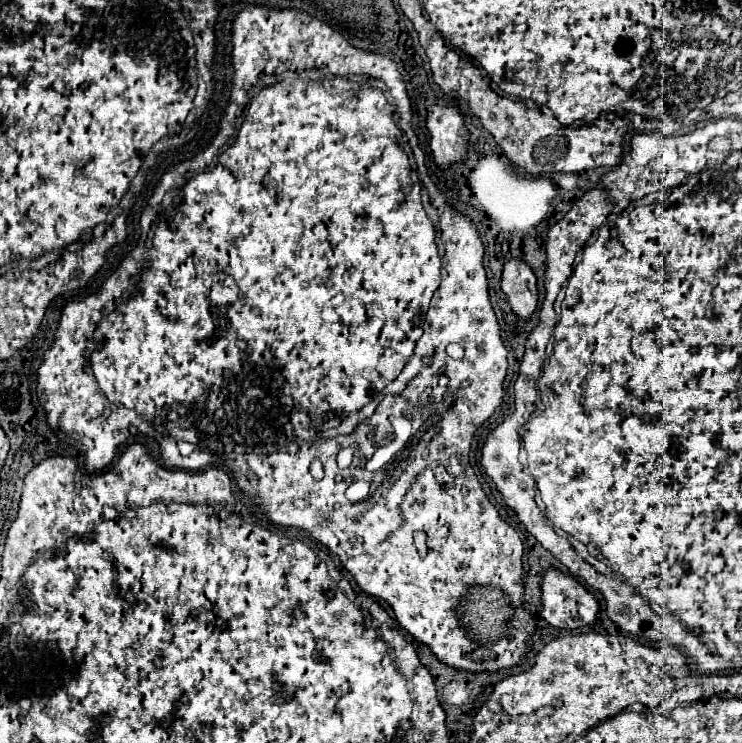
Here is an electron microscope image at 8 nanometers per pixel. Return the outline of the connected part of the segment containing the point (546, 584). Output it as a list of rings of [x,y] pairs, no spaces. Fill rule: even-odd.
[[[549,568],[543,576],[543,612],[541,616],[555,628],[577,630],[597,620],[599,602],[581,586],[573,576],[565,576],[555,568]]]

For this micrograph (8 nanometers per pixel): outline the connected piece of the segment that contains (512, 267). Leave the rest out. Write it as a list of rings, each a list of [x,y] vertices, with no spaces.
[[[511,260],[505,264],[501,288],[511,304],[511,310],[529,320],[537,308],[537,278],[523,260]]]

